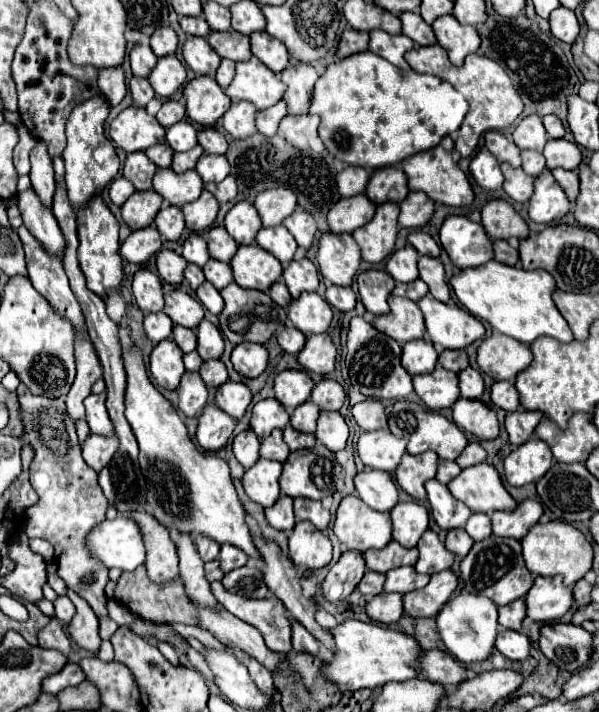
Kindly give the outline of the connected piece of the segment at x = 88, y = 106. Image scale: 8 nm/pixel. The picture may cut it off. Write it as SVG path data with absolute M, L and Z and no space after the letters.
M97 94L95 98L89 98L87 102L81 102L75 106L67 120L67 148L63 150L65 160L65 182L67 182L67 194L77 210L83 206L93 194L103 190L119 172L119 158L115 154L113 144L105 138L105 118L109 114L107 100Z

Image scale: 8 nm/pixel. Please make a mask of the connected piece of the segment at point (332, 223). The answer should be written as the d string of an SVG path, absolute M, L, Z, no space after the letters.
M365 194L341 198L327 214L329 230L335 234L343 234L343 232L351 234L353 230L365 226L373 218L375 208L377 206Z

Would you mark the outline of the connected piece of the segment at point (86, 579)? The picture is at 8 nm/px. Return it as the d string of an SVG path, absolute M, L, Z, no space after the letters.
M19 384L17 392L21 404L19 412L25 426L21 440L35 450L31 462L31 484L39 494L39 502L27 508L29 524L25 533L30 539L45 538L51 542L59 566L57 574L65 580L67 588L81 594L101 618L107 614L105 584L109 582L109 576L107 568L87 554L87 534L93 530L93 526L105 520L109 502L97 484L97 472L83 462L81 444L75 424L67 414L65 400L35 396L23 384Z

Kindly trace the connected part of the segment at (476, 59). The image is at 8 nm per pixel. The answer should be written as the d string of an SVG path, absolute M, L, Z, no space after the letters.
M469 54L465 58L465 64L459 68L457 90L469 102L469 112L455 136L455 150L461 154L461 158L467 158L475 150L477 140L483 132L503 130L503 128L511 126L517 120L517 116L523 112L523 102L521 102L517 90L513 88L507 72L491 58L485 58L479 54Z

